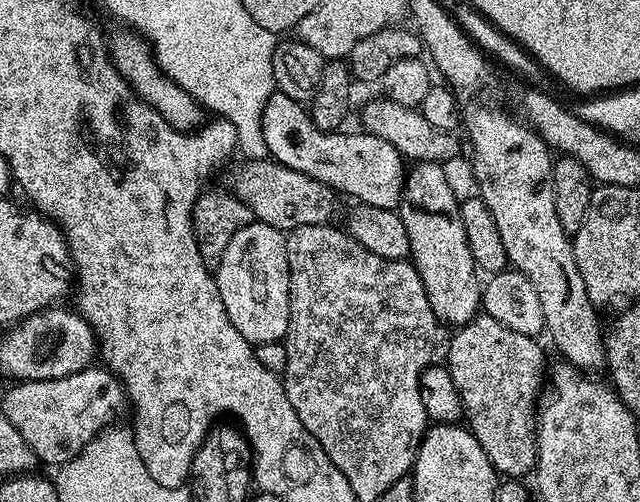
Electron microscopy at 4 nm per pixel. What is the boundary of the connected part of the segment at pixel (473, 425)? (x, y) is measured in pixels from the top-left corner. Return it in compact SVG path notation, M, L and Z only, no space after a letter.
M485 314L475 316L455 332L458 333L446 348L444 363L452 374L452 382L456 382L465 423L484 454L488 454L488 462L492 462L495 472L506 478L526 478L536 468L536 404L534 408L530 400L543 395L542 380L544 384L548 376L546 356L535 337L510 330Z

